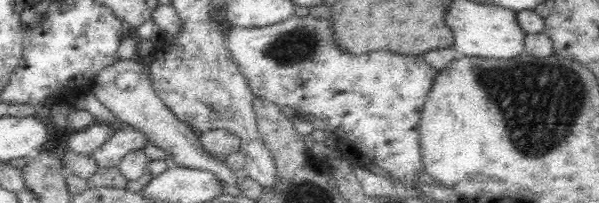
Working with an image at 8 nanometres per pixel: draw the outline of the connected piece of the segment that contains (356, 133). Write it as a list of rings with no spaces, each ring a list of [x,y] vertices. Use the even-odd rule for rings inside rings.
[[[292,16],[289,20],[281,21],[280,23],[269,25],[266,27],[251,27],[251,28],[239,28],[231,26],[228,31],[225,32],[226,47],[232,54],[233,60],[237,63],[242,76],[246,78],[248,85],[251,87],[255,97],[263,97],[272,101],[276,105],[282,107],[288,105],[293,108],[296,113],[304,113],[310,115],[316,115],[318,119],[325,121],[328,129],[336,130],[338,133],[339,143],[336,145],[336,153],[346,160],[355,163],[365,163],[379,165],[392,175],[395,182],[401,182],[406,186],[412,186],[412,183],[418,182],[418,173],[422,171],[422,162],[420,162],[420,146],[418,146],[419,137],[419,123],[421,120],[421,113],[428,94],[430,93],[434,78],[437,72],[426,62],[423,54],[420,55],[406,55],[396,54],[388,51],[371,51],[362,55],[354,55],[350,52],[344,52],[344,50],[338,48],[334,44],[334,38],[332,38],[332,28],[330,28],[330,19],[324,18],[323,20],[316,19],[313,16],[297,17]]]

